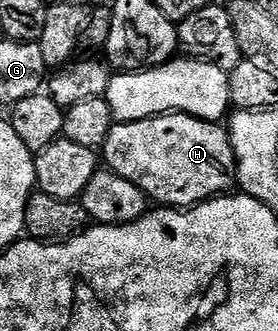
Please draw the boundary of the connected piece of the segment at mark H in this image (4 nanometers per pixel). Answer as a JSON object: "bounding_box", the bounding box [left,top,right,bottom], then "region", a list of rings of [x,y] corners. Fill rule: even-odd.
{"bounding_box":[102,112,237,210],"region":[[[170,112],[125,124],[116,122],[113,123],[104,143],[102,160],[103,163],[104,160],[108,163],[105,164],[107,171],[126,178],[126,182],[134,182],[134,186],[138,186],[147,194],[149,201],[181,210],[195,208],[197,204],[202,204],[206,200],[231,193],[237,183],[236,155],[232,149],[232,137],[220,127],[219,123],[187,116],[185,112]]]}

